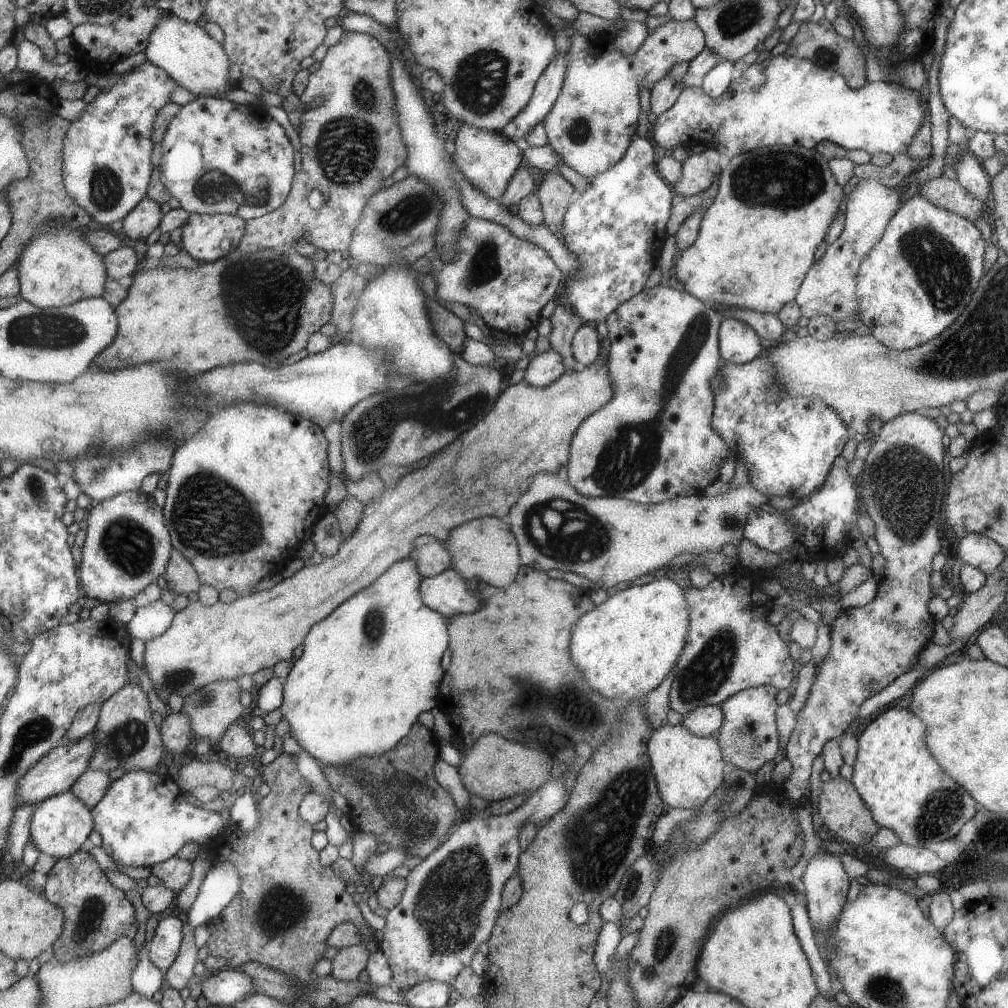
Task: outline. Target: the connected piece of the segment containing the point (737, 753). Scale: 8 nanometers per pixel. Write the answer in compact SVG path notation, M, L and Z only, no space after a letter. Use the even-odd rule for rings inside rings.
M771 685L749 687L725 699L719 706L722 723L715 736L719 740L723 758L729 767L755 773L768 760L772 760L777 750L777 730L775 730L775 694L778 690Z

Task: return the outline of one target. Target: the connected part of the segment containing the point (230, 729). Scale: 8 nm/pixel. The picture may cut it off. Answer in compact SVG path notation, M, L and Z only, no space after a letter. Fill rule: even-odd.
M235 720L223 731L218 747L229 757L249 761L256 744L253 743L251 730L240 720Z

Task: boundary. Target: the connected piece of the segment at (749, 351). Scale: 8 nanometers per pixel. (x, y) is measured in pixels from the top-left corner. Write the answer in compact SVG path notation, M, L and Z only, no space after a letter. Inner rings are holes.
M725 318L718 327L718 345L721 358L735 365L752 361L765 346L747 323Z

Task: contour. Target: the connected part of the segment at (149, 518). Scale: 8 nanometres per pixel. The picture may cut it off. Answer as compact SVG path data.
M127 491L89 509L88 536L83 544L80 580L87 597L116 603L126 601L163 576L171 560L174 544L163 508L147 493Z

